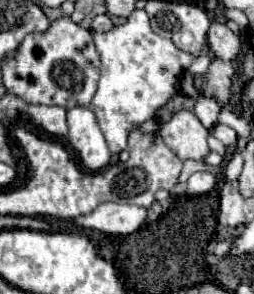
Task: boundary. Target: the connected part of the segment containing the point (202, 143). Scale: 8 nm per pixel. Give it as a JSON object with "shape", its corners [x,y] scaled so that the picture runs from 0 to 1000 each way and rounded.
{"shape":[[[697,378],[673,412],[634,425],[626,459],[665,493],[665,507],[681,507],[697,534],[713,534],[713,548],[807,548],[807,534],[823,527],[815,439],[791,425],[760,378]]]}

